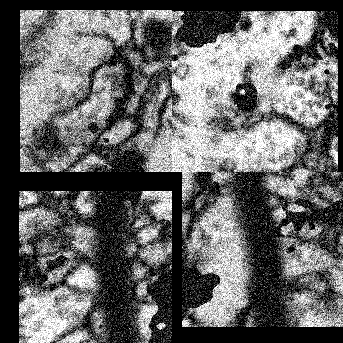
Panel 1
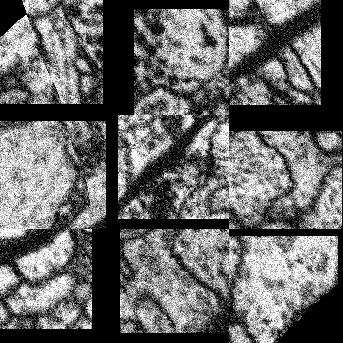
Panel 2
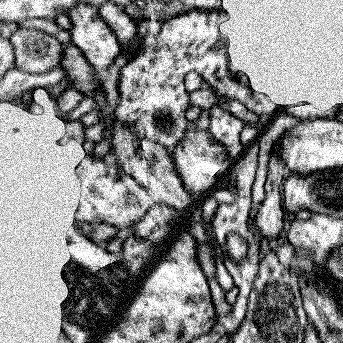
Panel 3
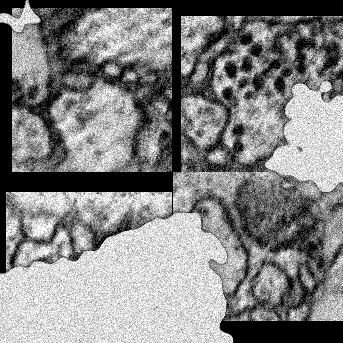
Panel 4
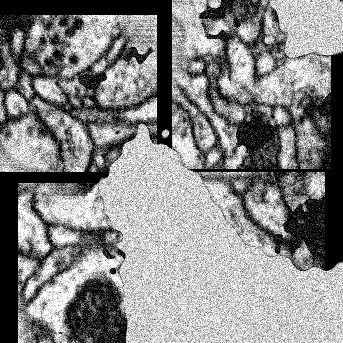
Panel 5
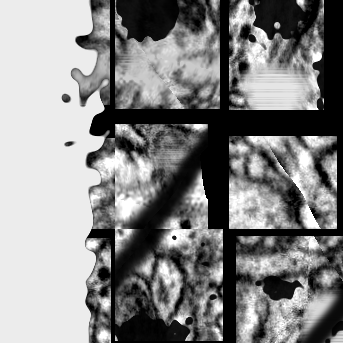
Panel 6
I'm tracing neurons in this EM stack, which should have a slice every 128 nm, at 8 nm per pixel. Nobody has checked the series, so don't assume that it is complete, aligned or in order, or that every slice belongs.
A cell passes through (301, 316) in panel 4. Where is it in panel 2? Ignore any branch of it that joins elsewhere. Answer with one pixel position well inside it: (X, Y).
(327, 141)

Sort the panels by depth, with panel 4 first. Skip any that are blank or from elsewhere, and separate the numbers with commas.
4, 2, 1, 6, 5, 3

